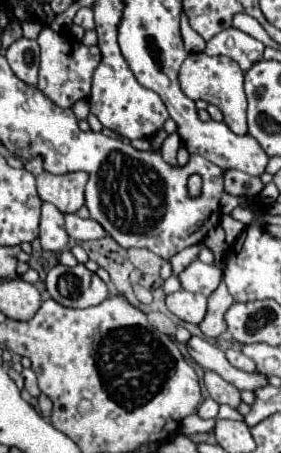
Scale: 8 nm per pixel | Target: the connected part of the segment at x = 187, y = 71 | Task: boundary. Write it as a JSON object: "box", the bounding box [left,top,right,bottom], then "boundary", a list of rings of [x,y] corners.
{"box":[181,53,247,135],"boundary":[[[189,53],[189,57],[181,65],[181,89],[189,99],[203,99],[211,105],[217,105],[223,115],[229,129],[237,135],[247,133],[247,99],[243,91],[243,71],[239,65],[229,57],[209,57],[207,53]]]}

